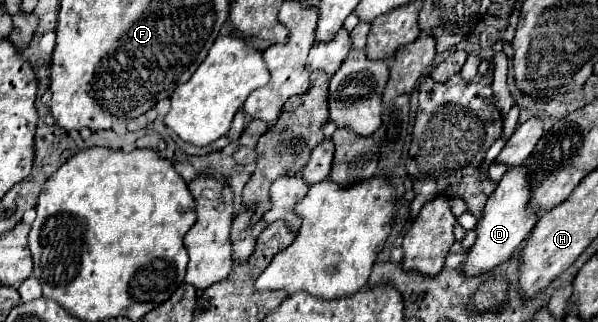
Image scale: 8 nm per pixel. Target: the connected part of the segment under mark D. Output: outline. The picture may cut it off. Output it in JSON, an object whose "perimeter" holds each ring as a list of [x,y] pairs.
{"perimeter":[[[523,165],[509,167],[503,179],[497,183],[497,189],[487,199],[483,217],[475,227],[477,241],[467,251],[467,257],[463,261],[463,271],[467,275],[487,275],[499,263],[507,261],[515,253],[515,249],[521,247],[521,243],[527,239],[535,223],[539,221],[539,213],[527,213],[529,199],[531,199],[531,181],[527,181],[527,169],[523,169]]]}

